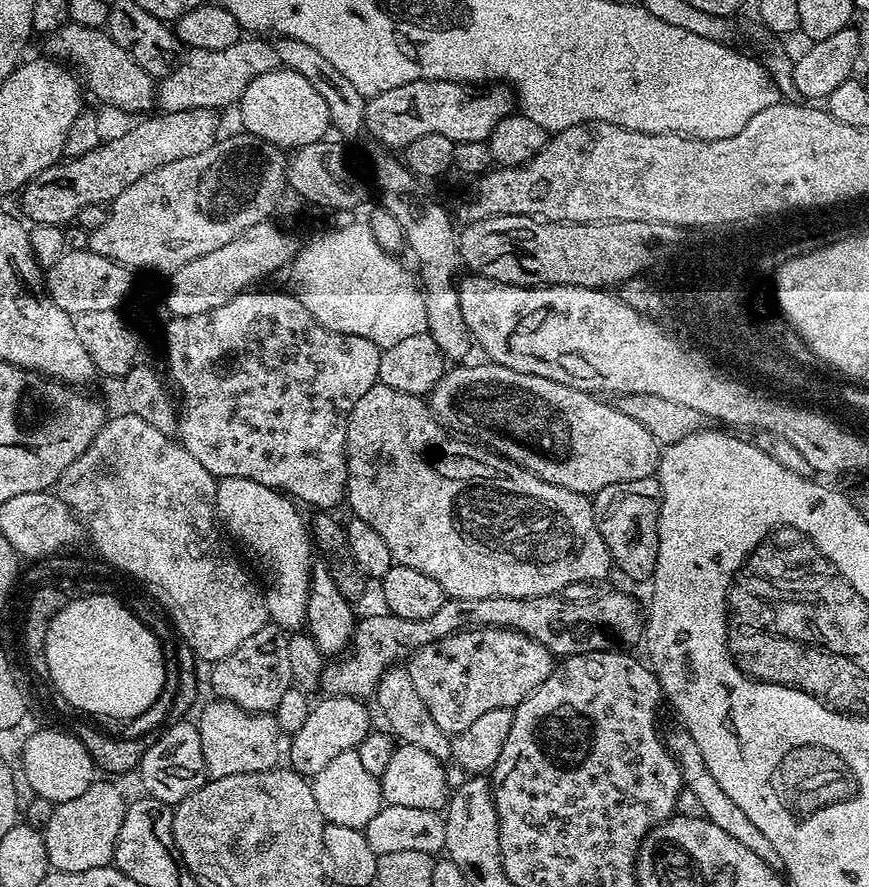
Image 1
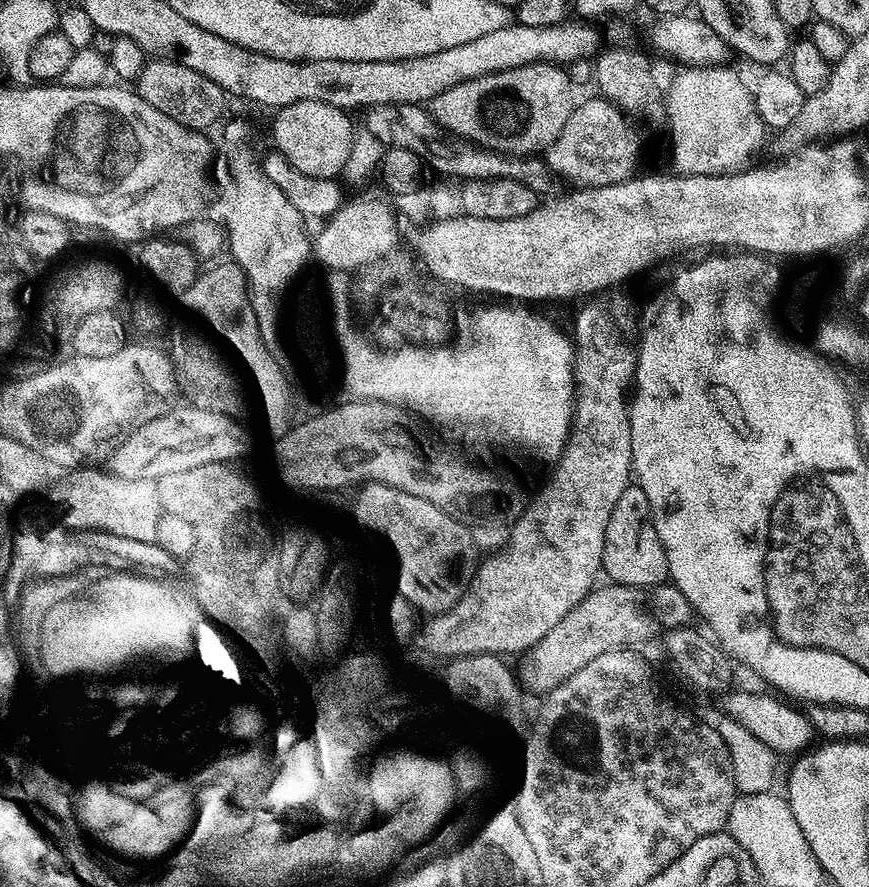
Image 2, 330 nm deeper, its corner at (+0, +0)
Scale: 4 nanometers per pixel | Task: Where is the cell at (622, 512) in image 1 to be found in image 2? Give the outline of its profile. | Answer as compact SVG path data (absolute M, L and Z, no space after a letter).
M629 483L628 488L622 490L622 498L618 498L610 522L606 522L602 572L605 577L608 575L609 581L628 587L654 587L669 579L666 550L652 521L650 498L646 498L646 490L642 490L639 483Z

